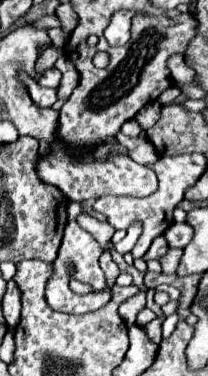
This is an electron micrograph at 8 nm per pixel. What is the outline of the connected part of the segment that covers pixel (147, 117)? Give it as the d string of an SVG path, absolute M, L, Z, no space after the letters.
M155 100L155 102L149 102L149 106L145 106L145 108L139 110L139 114L137 114L135 120L139 120L139 124L141 124L143 128L153 126L155 120L159 118L159 106L161 106L161 104L159 104L157 100Z

